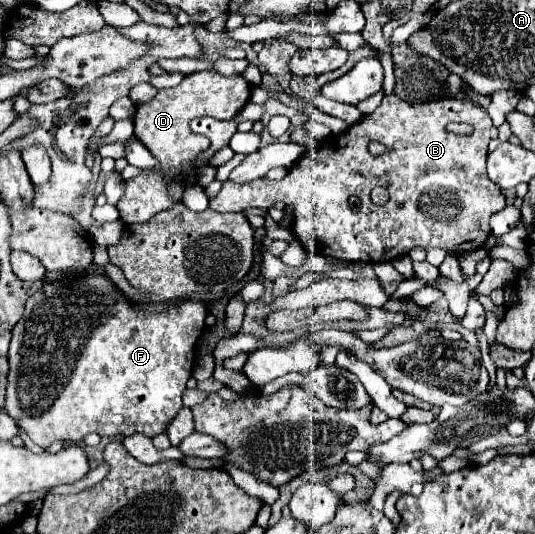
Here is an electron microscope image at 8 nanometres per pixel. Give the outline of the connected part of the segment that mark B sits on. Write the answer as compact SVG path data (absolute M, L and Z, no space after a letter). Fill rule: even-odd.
M391 95L391 97L383 97L381 105L371 113L371 115L365 115L361 121L357 121L355 125L349 127L347 133L341 133L341 135L331 135L327 137L327 143L321 145L321 149L317 151L311 151L311 153L305 153L291 169L289 173L281 179L281 181L267 181L267 179L255 179L251 183L245 183L245 185L239 185L239 183L233 183L233 181L225 181L221 191L209 199L209 207L213 207L215 211L243 211L243 209L249 209L249 207L261 207L261 209L269 209L273 207L275 201L283 201L285 205L291 205L293 211L295 211L295 223L293 223L293 233L295 237L303 243L303 247L309 251L309 253L315 253L315 255L323 255L323 257L333 257L333 259L347 259L347 261L359 261L359 263L385 263L385 261L393 261L395 257L401 257L405 255L411 247L419 245L419 247L425 247L425 249L431 249L431 247L441 247L445 249L447 253L469 253L469 251L475 251L479 249L485 239L489 237L489 217L501 209L505 209L505 197L501 193L501 189L497 189L497 185L493 185L493 181L489 181L487 173L485 173L485 159L487 159L487 145L489 145L489 131L491 131L491 117L489 113L479 107L479 105L473 105L471 101L467 99L457 99L457 97L445 97L445 99L435 99L435 101L405 101L397 95ZM449 123L469 123L473 127L473 133L471 135L455 135L451 131L447 131L445 127ZM371 141L379 141L381 145L389 147L391 151L379 155L379 157L373 157L369 153L369 143ZM375 187L387 187L389 191L389 201L387 205L375 205L371 201L371 191ZM349 197L357 197L361 201L361 207L359 209L351 209L349 207Z

